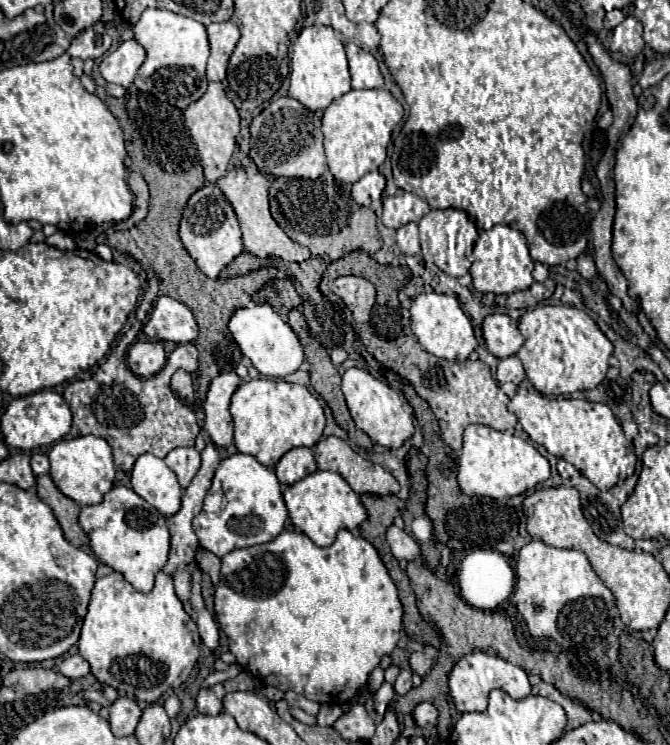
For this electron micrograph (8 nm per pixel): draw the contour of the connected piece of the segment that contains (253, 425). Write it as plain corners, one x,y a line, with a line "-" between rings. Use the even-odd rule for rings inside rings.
252,379
242,383
232,395
230,413
234,419
236,449
256,457
270,469
290,449
314,447
326,427
326,415
320,401
306,387
274,379

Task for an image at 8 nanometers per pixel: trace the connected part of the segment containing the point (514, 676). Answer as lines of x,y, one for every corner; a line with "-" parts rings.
472,651
468,655
464,655
452,669
450,677
448,677
448,685
450,685
450,695
454,699
454,705
460,713
468,713
468,711
484,711
486,709
486,699
488,693
492,689
502,689
506,691
512,699
524,699
528,695
532,695
532,685
530,685
530,677
528,673
518,667
512,665
510,661
502,659
502,657
490,657
484,651

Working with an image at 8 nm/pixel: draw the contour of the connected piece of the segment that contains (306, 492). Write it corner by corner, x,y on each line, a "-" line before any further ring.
318,469
316,473
304,477
302,481
290,487
284,487
284,501
294,527
300,529
304,535
308,535
318,547
332,545
340,529
354,531
360,527
362,521
366,521
366,509
360,497
340,477
340,473
334,473
334,471

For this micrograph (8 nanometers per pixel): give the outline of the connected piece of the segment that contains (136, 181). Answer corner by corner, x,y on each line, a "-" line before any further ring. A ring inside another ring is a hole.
130,171
128,185
130,185
132,193
134,193
134,211
124,221
124,230
134,227
136,223
140,223
148,213
148,185
146,185
144,177
138,171

